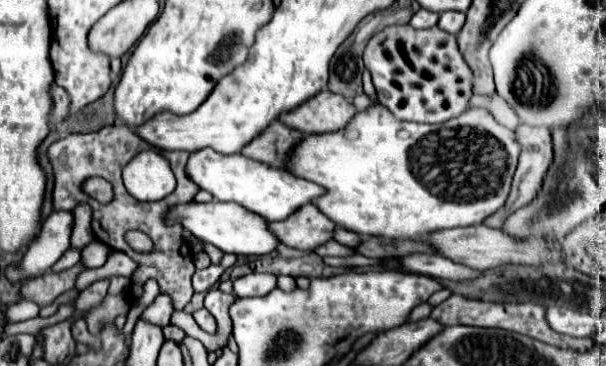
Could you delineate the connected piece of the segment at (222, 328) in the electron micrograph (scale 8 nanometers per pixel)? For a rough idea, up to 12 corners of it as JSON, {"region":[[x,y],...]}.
{"region":[[211,288],[205,308],[215,316],[219,332],[207,344],[221,348],[231,334],[229,308],[233,294]]}

